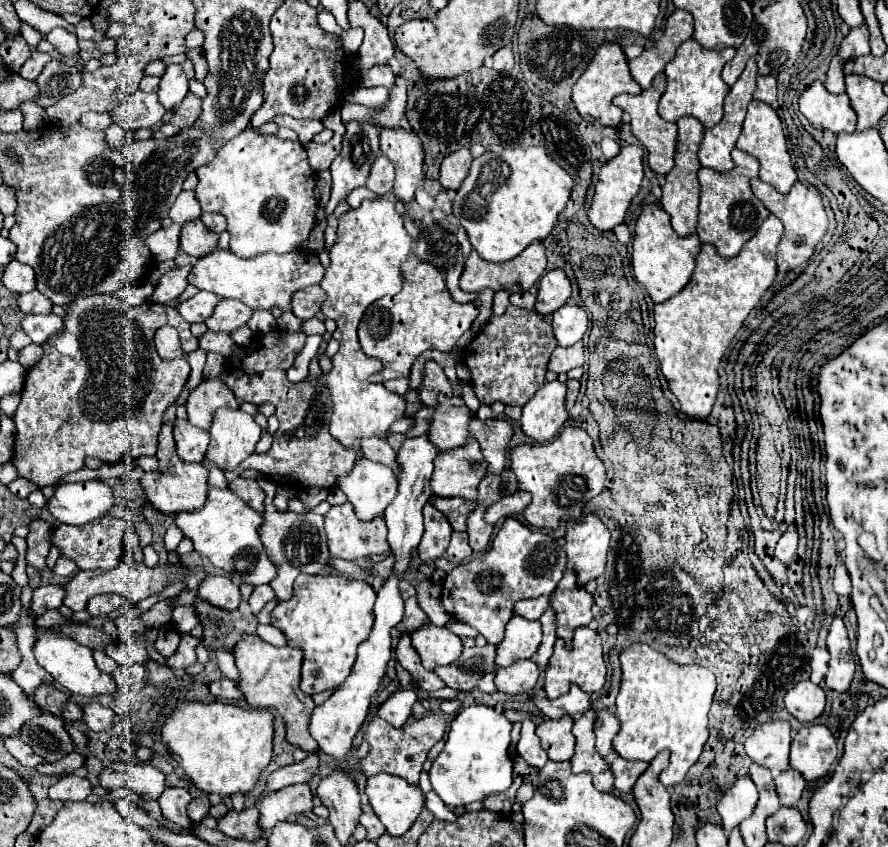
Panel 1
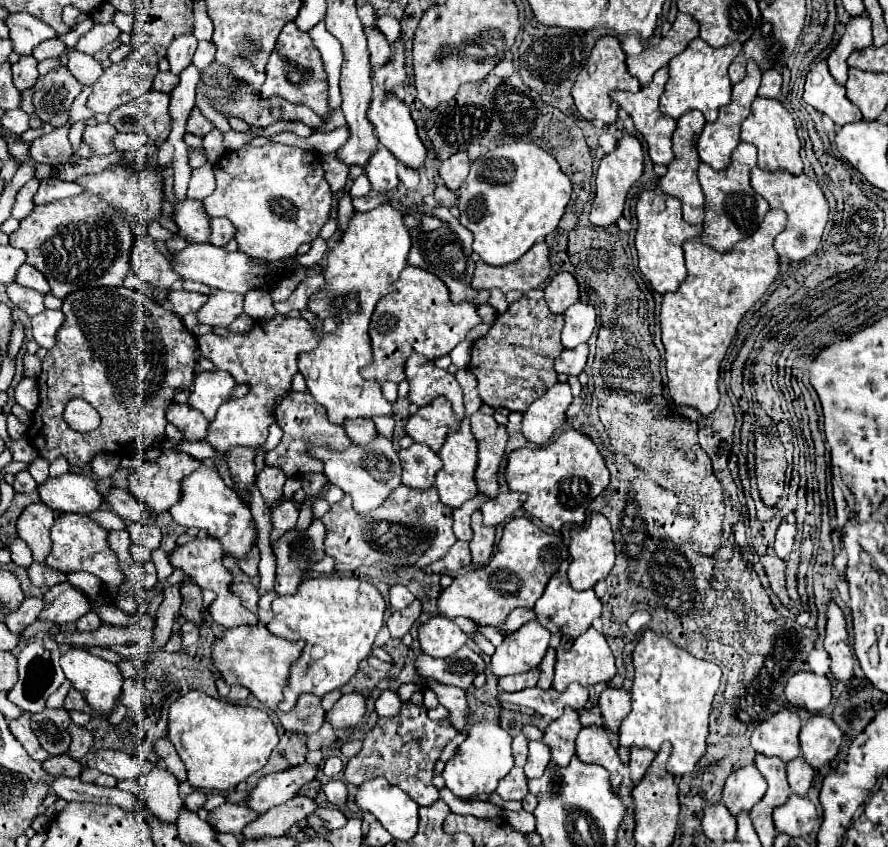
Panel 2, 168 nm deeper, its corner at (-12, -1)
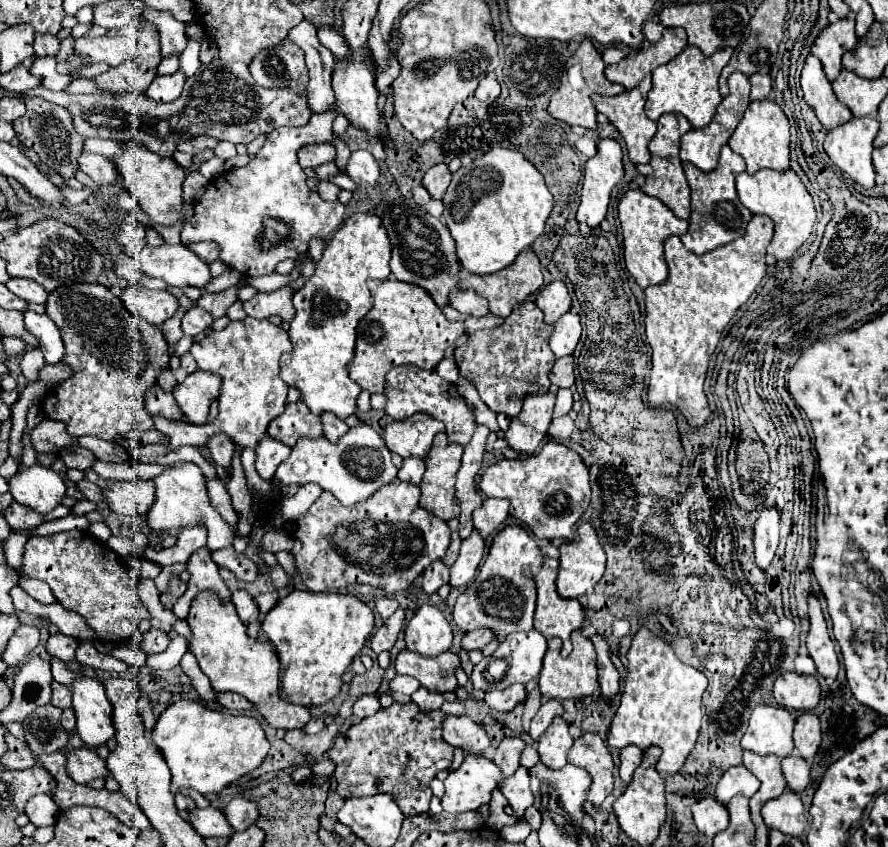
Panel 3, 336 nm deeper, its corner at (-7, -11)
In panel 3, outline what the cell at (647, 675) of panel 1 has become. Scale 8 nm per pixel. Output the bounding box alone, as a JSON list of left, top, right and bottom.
[608,627,708,777]

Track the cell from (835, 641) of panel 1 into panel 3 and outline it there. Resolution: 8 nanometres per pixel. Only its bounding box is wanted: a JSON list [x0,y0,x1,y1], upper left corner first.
[806,597,840,681]

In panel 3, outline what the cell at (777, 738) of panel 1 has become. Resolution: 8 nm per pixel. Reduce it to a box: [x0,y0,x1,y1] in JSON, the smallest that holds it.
[742,705,794,759]

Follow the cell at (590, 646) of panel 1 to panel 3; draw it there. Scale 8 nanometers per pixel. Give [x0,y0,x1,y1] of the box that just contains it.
[540,631,598,699]

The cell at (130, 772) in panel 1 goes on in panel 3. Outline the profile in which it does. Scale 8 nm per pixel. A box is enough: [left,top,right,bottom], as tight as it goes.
[68,749,110,783]

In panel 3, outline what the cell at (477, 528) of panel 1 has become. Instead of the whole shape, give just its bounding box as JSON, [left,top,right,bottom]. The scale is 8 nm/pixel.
[450,529,484,587]

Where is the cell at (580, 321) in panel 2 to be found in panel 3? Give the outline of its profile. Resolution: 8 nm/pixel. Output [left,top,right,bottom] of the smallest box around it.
[550,311,582,357]

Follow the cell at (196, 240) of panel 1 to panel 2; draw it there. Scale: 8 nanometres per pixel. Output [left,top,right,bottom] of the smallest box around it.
[173,199,211,243]

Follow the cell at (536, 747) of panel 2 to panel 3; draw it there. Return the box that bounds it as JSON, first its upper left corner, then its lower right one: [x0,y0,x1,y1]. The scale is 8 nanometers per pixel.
[500,767,534,819]

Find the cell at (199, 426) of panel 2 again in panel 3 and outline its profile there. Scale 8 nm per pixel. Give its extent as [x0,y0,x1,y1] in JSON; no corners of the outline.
[146,387,184,421]

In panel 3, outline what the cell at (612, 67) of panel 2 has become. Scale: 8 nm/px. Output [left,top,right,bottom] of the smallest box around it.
[550,39,626,129]

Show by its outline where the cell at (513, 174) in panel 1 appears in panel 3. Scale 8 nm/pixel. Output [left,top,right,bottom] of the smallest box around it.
[442,147,554,275]

